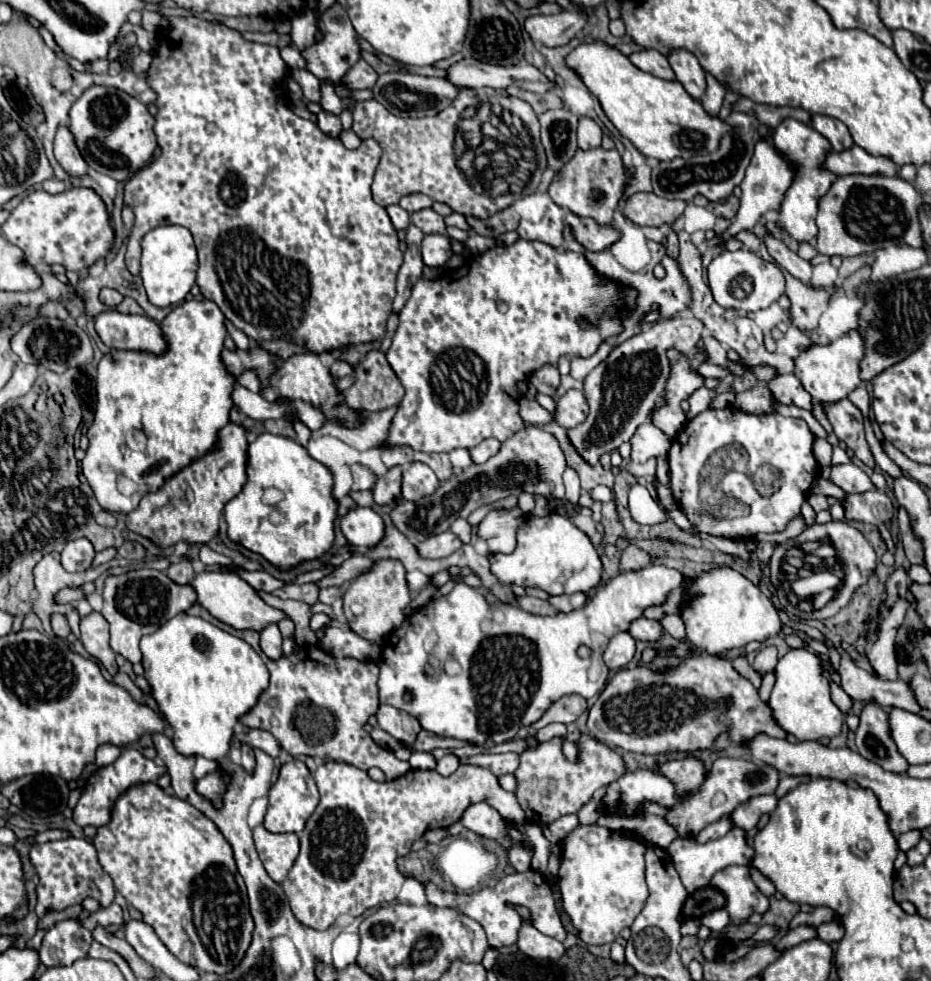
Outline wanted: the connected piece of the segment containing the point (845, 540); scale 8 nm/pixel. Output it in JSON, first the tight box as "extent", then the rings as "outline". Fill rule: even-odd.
{"extent":[813,522,875,618],"outline":[[[827,522],[823,526],[817,524],[813,528],[825,528],[825,538],[829,538],[831,544],[837,548],[839,560],[845,566],[843,588],[835,594],[833,602],[823,608],[823,618],[831,618],[849,604],[853,592],[873,574],[875,552],[865,540],[865,536],[845,522]]]}

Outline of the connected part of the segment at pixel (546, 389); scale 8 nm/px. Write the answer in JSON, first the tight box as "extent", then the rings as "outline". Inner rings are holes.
{"extent":[529,368,561,396],"outline":[[[541,368],[539,372],[535,372],[535,376],[531,376],[529,382],[535,384],[537,392],[543,392],[547,396],[555,396],[555,392],[561,384],[561,374],[557,368]]]}

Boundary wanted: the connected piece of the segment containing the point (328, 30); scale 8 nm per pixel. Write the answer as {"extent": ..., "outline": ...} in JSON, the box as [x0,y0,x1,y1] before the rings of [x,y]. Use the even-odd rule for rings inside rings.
{"extent":[301,2,361,116],"outline":[[[335,2],[331,8],[327,8],[327,10],[319,16],[319,22],[323,24],[323,26],[321,26],[321,36],[323,36],[323,38],[317,40],[315,44],[307,46],[305,50],[301,50],[301,56],[303,56],[305,62],[307,62],[305,68],[321,80],[321,100],[319,100],[321,108],[323,108],[325,112],[329,112],[329,114],[341,116],[343,110],[349,110],[349,112],[353,110],[355,100],[349,98],[349,96],[339,96],[339,94],[335,92],[335,84],[341,84],[343,88],[347,88],[347,86],[343,84],[343,78],[345,78],[345,74],[349,72],[349,68],[353,68],[353,64],[361,58],[361,46],[359,46],[359,42],[357,42],[359,36],[357,36],[355,28],[351,26],[351,20],[349,20],[345,8],[343,8],[339,2]]]}

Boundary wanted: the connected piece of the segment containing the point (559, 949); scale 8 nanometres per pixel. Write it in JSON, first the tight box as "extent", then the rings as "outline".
{"extent":[519,924,565,960],"outline":[[[523,924],[519,930],[519,950],[531,958],[539,960],[559,960],[565,954],[565,948],[559,940],[541,934],[539,930],[531,928],[531,924]]]}

